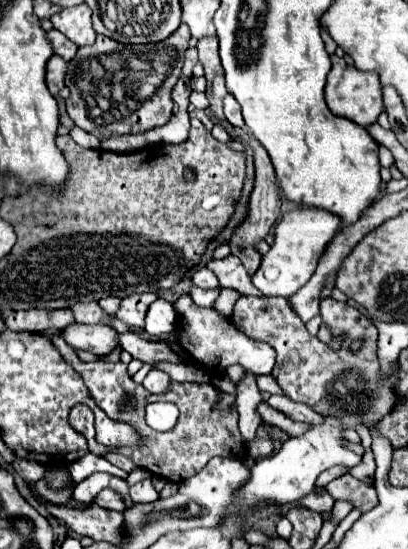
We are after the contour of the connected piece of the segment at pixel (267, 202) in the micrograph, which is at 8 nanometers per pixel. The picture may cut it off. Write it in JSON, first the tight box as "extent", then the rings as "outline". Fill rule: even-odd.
{"extent":[229,128,281,274],"outline":[[[235,128],[235,132],[241,136],[241,140],[249,142],[249,146],[251,146],[253,152],[255,152],[255,188],[253,188],[253,194],[251,194],[251,200],[249,200],[249,216],[247,216],[247,220],[235,230],[235,234],[233,234],[229,246],[231,246],[231,254],[237,256],[237,258],[241,258],[243,266],[247,266],[247,272],[249,272],[249,274],[255,274],[257,268],[259,268],[259,264],[261,264],[261,256],[253,250],[253,244],[255,244],[255,242],[261,242],[261,240],[269,234],[271,226],[279,220],[279,216],[281,216],[281,210],[279,210],[279,208],[281,208],[281,192],[279,192],[279,188],[277,188],[275,170],[273,170],[273,164],[271,164],[271,158],[269,158],[269,154],[267,154],[267,150],[265,150],[253,136],[245,134],[241,128]]]}

